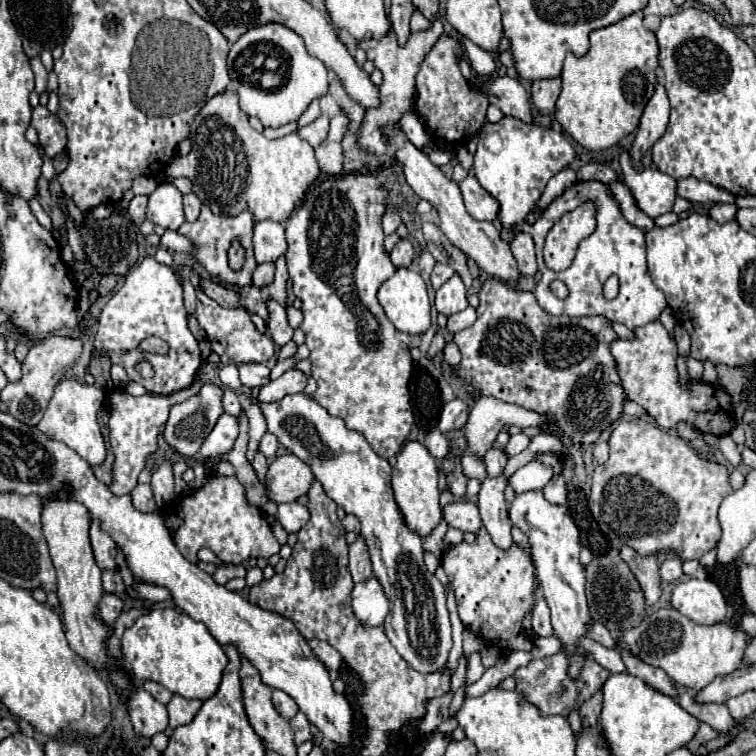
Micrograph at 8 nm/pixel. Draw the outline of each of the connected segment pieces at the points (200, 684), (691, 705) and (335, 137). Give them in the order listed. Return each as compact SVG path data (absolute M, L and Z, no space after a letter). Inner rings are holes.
M156 607L146 615L140 615L136 623L124 631L120 645L124 661L130 663L136 679L156 681L170 693L186 699L210 699L218 691L222 671L228 665L222 645L210 635L206 625L194 621L176 607ZM143 627L148 631L146 639L143 639Z
M682 693L678 697L678 703L690 713L694 715L698 721L708 723L712 729L716 731L732 731L736 727L736 721L732 719L732 715L728 713L728 707L722 703L708 703L708 705L696 705L696 701L692 701L692 693Z
M336 115L332 121L330 121L330 139L332 141L342 141L344 137L344 131L348 127L348 119L344 115Z

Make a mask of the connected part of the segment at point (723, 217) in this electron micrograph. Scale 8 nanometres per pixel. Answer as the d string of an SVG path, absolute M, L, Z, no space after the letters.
M720 203L720 205L714 205L710 209L710 217L716 219L718 223L728 223L732 219L736 219L736 213L738 213L738 205L728 205L728 203Z

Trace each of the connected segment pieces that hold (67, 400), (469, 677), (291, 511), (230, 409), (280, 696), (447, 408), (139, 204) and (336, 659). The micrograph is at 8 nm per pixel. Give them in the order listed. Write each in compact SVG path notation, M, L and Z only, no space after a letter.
M60 381L60 385L54 391L54 397L48 403L48 409L38 423L38 429L46 433L48 437L66 443L70 449L74 449L80 457L84 457L90 465L102 465L106 459L106 445L104 437L100 433L100 425L96 423L96 411L100 409L104 401L104 391L88 385L80 385L76 381Z
M472 653L470 655L470 663L468 663L468 673L466 673L466 683L474 683L482 677L484 673L484 665L480 661L480 655L478 653Z
M282 503L278 505L276 519L286 529L286 533L298 533L310 519L310 513L300 503Z
M222 387L224 395L222 395L222 409L230 415L234 415L236 419L240 419L240 413L242 413L242 407L240 407L240 401L236 397L236 391L228 389L228 387Z
M274 689L274 691L272 691L272 703L274 703L276 711L278 711L284 719L292 719L292 717L298 713L296 701L294 701L290 695L286 695L284 691L280 691L280 689Z
M454 399L444 405L438 421L438 429L442 433L452 431L452 429L462 429L468 419L468 403L462 399Z
M138 195L128 205L128 213L130 213L130 217L136 225L142 225L142 219L144 219L144 213L146 213L146 203L148 203L146 195Z
M308 639L308 645L310 645L310 649L312 649L312 653L316 655L316 659L328 669L328 671L332 671L332 669L340 669L342 667L342 657L340 657L340 653L332 647L332 645L328 645L326 641L318 641L318 639Z

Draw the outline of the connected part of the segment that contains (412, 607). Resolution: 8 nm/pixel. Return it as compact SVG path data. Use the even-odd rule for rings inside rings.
M304 393L284 397L282 401L276 401L276 405L260 405L266 421L268 421L268 431L278 437L278 441L290 449L298 459L302 459L314 473L314 477L322 483L326 495L334 499L346 513L356 515L362 523L362 539L368 545L370 551L370 561L372 561L372 571L374 577L380 581L392 609L390 615L386 617L384 631L390 643L396 647L396 651L406 659L406 663L418 671L418 673L434 673L444 667L448 661L448 653L452 649L452 627L448 619L448 609L446 609L446 595L442 583L424 567L424 549L422 549L422 537L408 529L392 493L390 485L390 463L376 455L372 447L366 443L362 433L346 429L344 421L340 417L332 417L324 407L320 407L314 399L306 397Z

